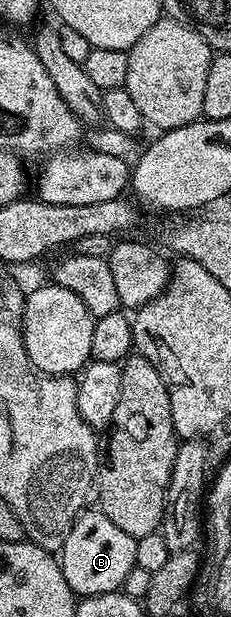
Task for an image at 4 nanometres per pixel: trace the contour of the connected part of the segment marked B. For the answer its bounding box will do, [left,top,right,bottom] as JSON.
[61,509,137,597]

